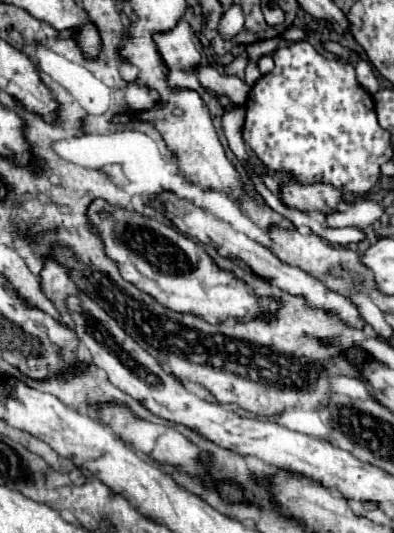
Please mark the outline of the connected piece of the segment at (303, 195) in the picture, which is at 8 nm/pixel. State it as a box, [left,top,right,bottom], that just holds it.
[281,181,343,213]

